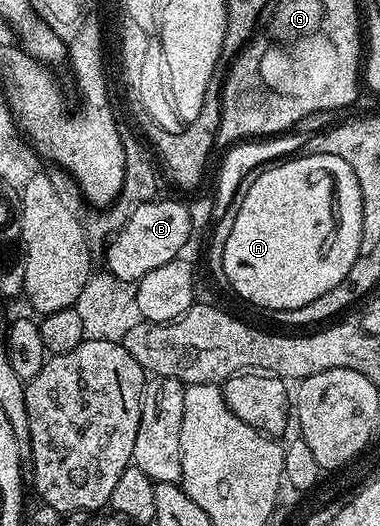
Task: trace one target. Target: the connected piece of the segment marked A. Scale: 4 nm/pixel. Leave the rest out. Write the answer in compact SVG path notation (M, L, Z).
M329 151L322 153L310 153L307 157L294 155L281 163L271 164L266 167L266 175L250 191L246 204L242 206L242 212L238 216L238 223L235 225L234 236L230 237L229 245L226 248L226 270L230 274L234 284L230 287L233 295L243 297L250 305L259 305L262 309L295 309L312 303L312 299L320 299L320 295L333 293L337 284L348 275L349 268L355 263L358 255L362 253L362 232L364 231L364 207L360 199L360 183L356 183L356 171L340 159L340 155L332 155Z

